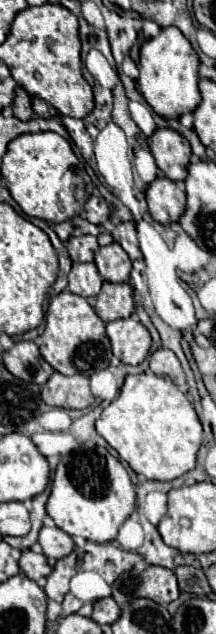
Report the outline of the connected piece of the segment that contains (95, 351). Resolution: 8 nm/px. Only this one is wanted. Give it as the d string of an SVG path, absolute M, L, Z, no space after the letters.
M63 290L47 308L45 332L39 342L41 356L61 374L83 374L91 376L109 366L111 360L111 344L105 334L105 322L95 314L93 306L87 298L77 296L69 290Z

